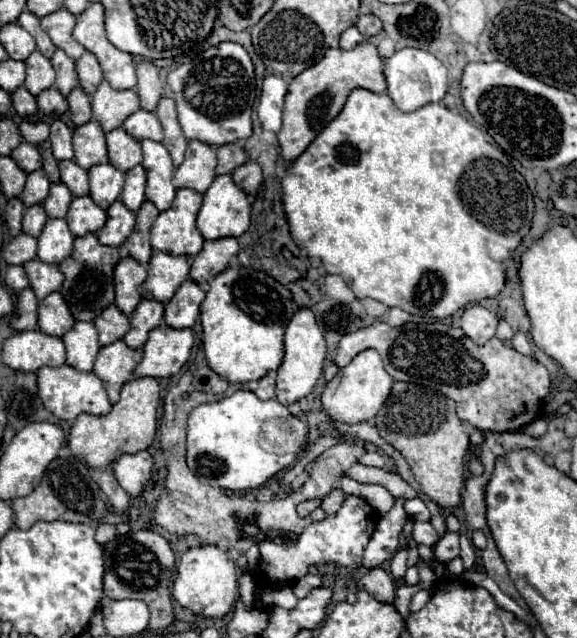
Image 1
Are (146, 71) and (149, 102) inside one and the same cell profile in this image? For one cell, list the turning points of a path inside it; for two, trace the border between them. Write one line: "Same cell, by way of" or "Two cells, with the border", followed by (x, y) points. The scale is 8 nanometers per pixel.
Same cell, by way of (148, 87)

